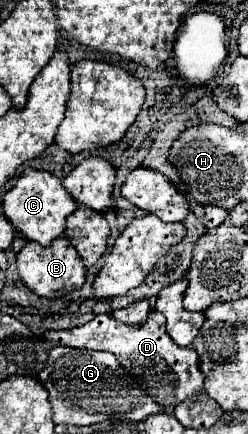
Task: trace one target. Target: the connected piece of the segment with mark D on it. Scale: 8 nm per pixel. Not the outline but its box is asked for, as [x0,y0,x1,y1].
[45,310,205,414]

